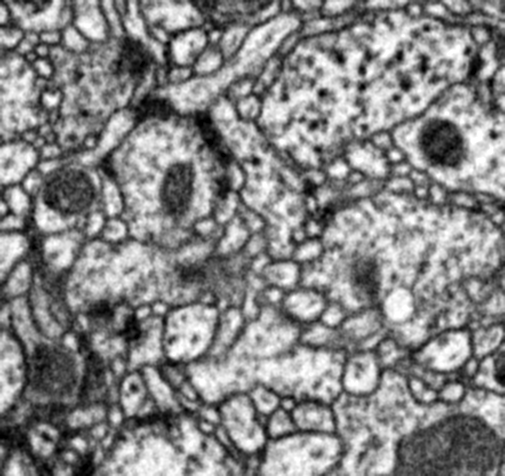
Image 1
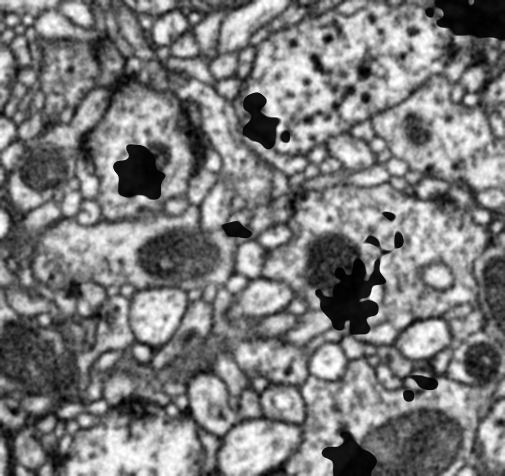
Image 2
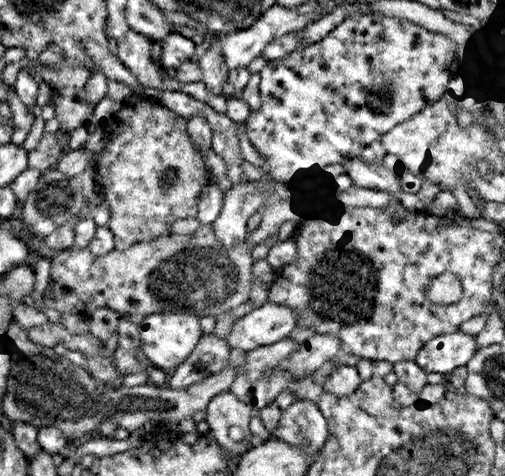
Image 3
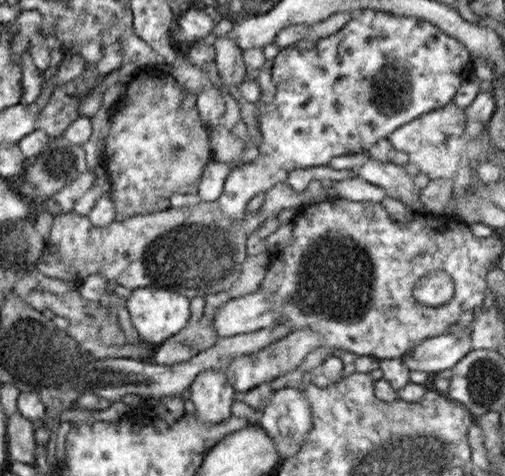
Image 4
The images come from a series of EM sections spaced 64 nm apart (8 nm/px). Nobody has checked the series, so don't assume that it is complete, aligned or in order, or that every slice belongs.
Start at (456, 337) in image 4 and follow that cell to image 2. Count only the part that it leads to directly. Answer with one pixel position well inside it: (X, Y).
(422, 340)

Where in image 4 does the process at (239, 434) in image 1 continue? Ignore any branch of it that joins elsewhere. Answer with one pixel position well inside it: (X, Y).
(214, 396)

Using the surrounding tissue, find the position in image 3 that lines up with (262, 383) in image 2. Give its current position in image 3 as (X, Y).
(277, 404)

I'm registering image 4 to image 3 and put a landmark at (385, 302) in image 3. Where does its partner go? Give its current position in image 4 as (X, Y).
(376, 298)

